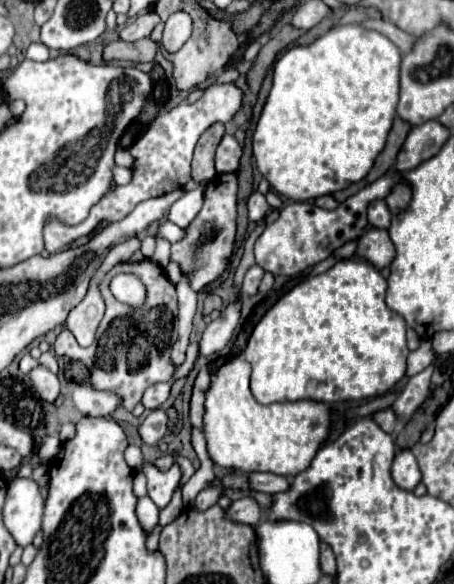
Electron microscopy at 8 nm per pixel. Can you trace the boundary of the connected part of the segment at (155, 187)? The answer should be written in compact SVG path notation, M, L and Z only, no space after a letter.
M225 83L225 85L205 87L201 99L197 99L195 103L179 103L177 107L173 107L170 111L161 110L159 115L153 119L153 123L149 123L147 131L129 149L129 153L133 157L133 167L131 167L133 177L131 177L131 181L123 187L115 185L113 189L109 189L103 195L103 199L93 205L89 217L83 223L79 223L75 227L51 223L49 229L47 229L47 235L45 235L47 237L45 249L49 253L59 253L69 243L73 243L75 239L89 235L101 221L109 221L109 223L121 221L123 217L127 217L135 209L137 203L147 201L151 197L165 195L173 189L185 187L187 181L191 179L191 157L193 157L193 149L195 149L197 139L213 123L231 121L231 117L239 111L241 101L243 101L241 89L235 87L233 83Z

